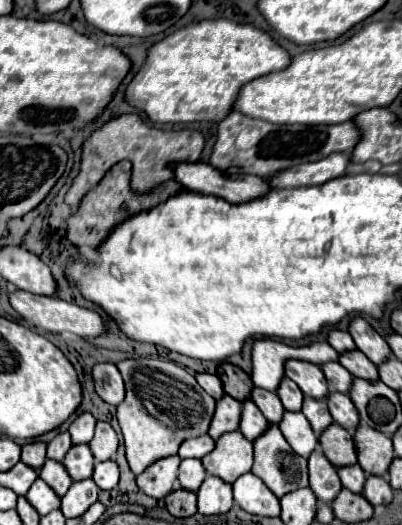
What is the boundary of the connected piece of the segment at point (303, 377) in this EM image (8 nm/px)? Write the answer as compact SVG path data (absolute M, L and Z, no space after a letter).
M290 359L286 361L286 377L290 377L306 395L314 399L328 397L328 381L318 365Z

